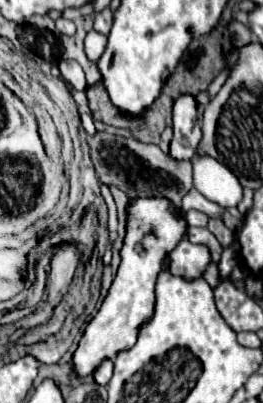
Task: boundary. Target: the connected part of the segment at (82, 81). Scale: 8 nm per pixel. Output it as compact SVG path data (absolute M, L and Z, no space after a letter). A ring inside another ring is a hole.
M61 61L59 71L61 71L63 79L67 83L71 83L77 91L85 91L87 88L85 73L83 73L83 69L81 69L81 65L77 61Z

